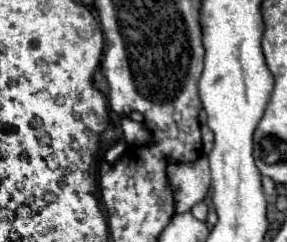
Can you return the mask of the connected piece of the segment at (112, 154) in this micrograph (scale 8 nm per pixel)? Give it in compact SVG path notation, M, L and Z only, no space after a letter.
M118 140L118 142L114 142L114 144L106 150L104 156L106 156L106 160L108 160L110 164L114 164L114 162L122 156L124 150L126 150L126 142L124 142L124 140Z

